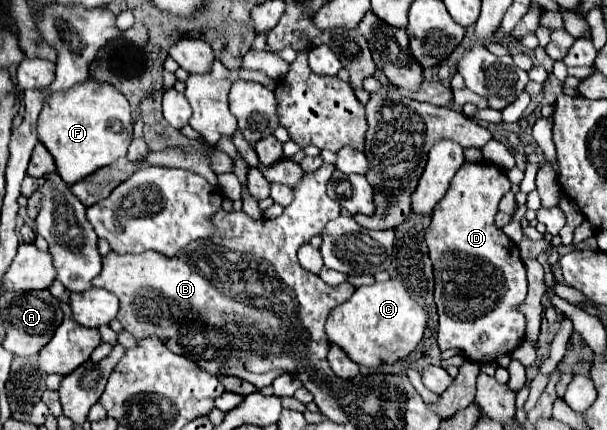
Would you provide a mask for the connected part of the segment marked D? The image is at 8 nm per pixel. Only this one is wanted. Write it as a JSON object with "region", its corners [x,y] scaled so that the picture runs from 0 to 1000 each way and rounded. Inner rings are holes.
{"region":[[[766,377],[743,419],[730,470],[720,470],[710,521],[700,535],[700,563],[717,637],[717,707],[723,726],[720,795],[727,814],[756,814],[769,837],[786,847],[809,847],[819,833],[842,823],[865,791],[865,735],[855,726],[855,707],[868,688],[868,628],[855,595],[855,577],[842,563],[829,535],[815,526],[815,498],[822,465],[839,447],[842,423],[829,391],[806,377]],[[792,777],[802,777],[802,795],[792,795]]]}

